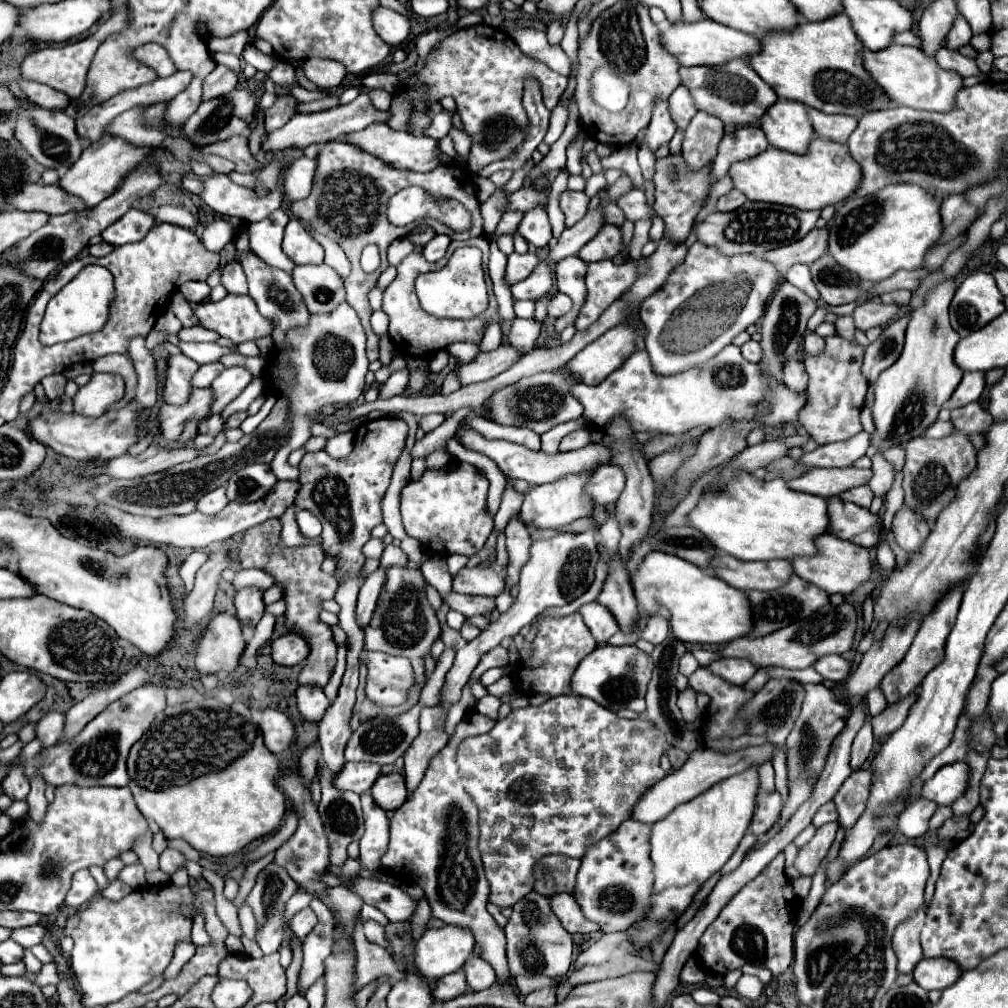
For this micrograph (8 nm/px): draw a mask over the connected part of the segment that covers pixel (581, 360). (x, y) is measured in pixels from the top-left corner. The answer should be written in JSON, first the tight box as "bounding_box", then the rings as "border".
{"bounding_box":[487,324,635,434],"border":[[[619,324],[607,330],[603,336],[585,346],[575,358],[571,358],[563,368],[555,372],[539,372],[531,378],[523,378],[517,384],[497,390],[487,400],[487,418],[503,426],[523,426],[537,434],[543,434],[561,422],[579,418],[583,414],[583,406],[579,406],[577,398],[571,394],[571,386],[575,386],[575,382],[583,382],[589,386],[603,382],[633,354],[633,342],[635,330],[629,324]]]}

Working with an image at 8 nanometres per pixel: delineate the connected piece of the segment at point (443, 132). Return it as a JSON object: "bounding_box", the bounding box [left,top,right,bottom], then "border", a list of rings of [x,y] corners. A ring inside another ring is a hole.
{"bounding_box":[425,110,453,138],"border":[[[441,110],[435,114],[431,126],[425,130],[427,136],[431,138],[443,138],[449,134],[449,130],[453,128],[453,112],[451,110]]]}

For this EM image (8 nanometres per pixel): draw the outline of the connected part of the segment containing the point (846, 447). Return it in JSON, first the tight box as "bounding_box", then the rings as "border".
{"bounding_box":[801,430,871,468],"border":[[[863,430],[855,434],[851,440],[825,444],[813,452],[807,452],[801,458],[801,462],[809,468],[847,468],[855,460],[865,456],[869,446],[871,446],[871,436]]]}

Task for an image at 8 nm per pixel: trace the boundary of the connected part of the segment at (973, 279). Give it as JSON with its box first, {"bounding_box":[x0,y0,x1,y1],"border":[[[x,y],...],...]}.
{"bounding_box":[949,272,1005,338],"border":[[[973,272],[967,276],[949,306],[951,326],[961,338],[983,328],[1001,312],[1005,312],[1003,294],[999,292],[993,276],[985,272]]]}

